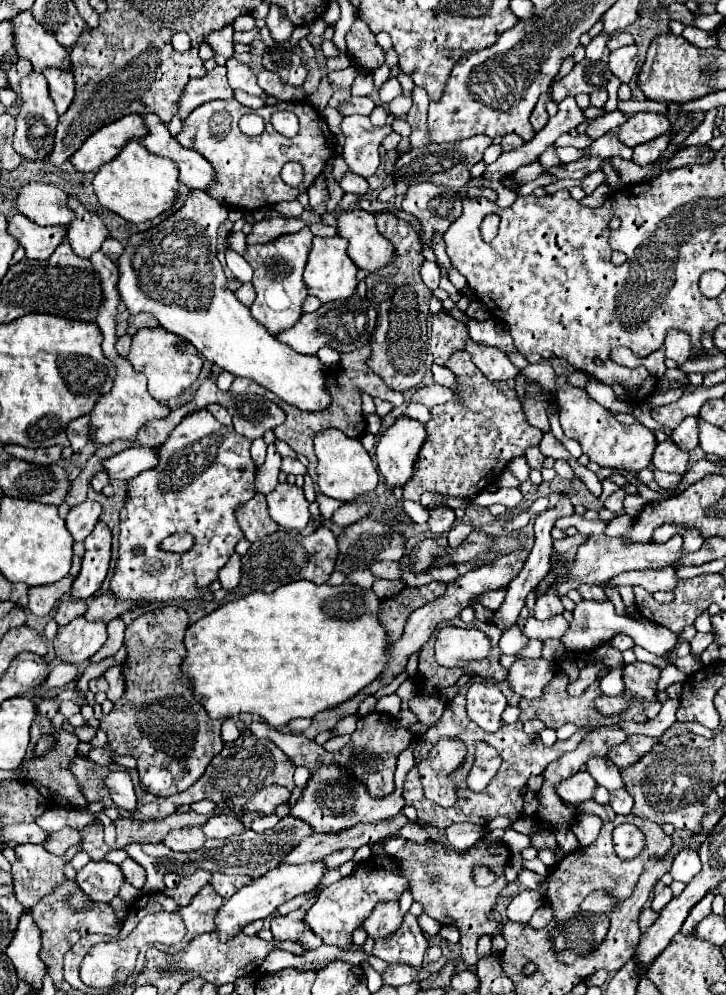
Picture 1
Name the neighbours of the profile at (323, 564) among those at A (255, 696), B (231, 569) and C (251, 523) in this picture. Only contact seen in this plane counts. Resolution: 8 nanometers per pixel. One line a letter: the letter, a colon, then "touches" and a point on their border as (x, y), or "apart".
A: touches (286, 584)
B: touches (240, 570)
C: touches (265, 535)

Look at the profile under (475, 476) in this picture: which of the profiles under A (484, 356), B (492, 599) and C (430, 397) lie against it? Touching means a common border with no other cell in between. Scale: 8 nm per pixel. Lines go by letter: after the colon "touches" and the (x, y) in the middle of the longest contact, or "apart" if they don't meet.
A: touches (480, 370)
B: apart
C: touches (447, 401)

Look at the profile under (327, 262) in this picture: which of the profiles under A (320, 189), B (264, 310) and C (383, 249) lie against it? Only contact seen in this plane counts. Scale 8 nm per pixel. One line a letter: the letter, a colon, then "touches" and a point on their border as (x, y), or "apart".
A: apart
B: touches (305, 265)
C: touches (346, 250)

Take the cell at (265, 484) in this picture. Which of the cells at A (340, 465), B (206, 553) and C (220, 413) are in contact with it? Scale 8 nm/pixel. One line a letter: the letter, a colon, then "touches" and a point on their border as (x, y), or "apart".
A: apart
B: touches (254, 479)
C: apart

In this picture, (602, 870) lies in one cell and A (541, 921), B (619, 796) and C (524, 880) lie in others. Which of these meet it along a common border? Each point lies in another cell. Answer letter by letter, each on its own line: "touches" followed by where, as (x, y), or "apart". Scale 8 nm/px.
A: touches (550, 908)
B: touches (624, 814)
C: touches (546, 888)

